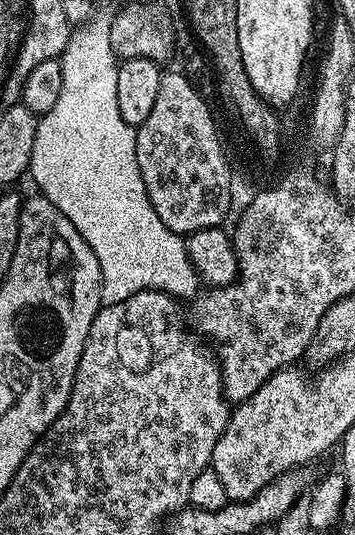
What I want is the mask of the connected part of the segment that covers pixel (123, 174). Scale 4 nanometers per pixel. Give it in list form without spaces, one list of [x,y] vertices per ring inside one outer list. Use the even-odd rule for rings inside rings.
[[[90,17],[88,22],[78,25],[70,33],[69,43],[65,46],[65,51],[59,56],[61,71],[63,72],[63,88],[59,88],[59,100],[55,100],[51,112],[42,114],[37,119],[35,148],[31,148],[28,177],[30,179],[33,177],[34,184],[41,189],[38,190],[40,197],[51,200],[51,204],[55,204],[55,208],[59,208],[59,212],[63,212],[63,216],[67,216],[67,220],[71,220],[71,224],[75,224],[75,232],[79,232],[79,236],[83,236],[83,240],[89,245],[91,252],[95,252],[95,260],[99,260],[99,268],[101,269],[101,300],[104,305],[119,304],[119,300],[127,300],[127,296],[135,296],[135,292],[143,292],[144,290],[163,290],[178,300],[192,300],[197,297],[202,289],[201,277],[197,275],[191,264],[189,253],[185,247],[185,238],[171,232],[171,228],[167,228],[167,224],[163,224],[163,220],[159,220],[159,212],[155,212],[155,208],[151,208],[151,200],[147,196],[147,188],[143,184],[143,176],[139,172],[139,164],[137,163],[136,129],[119,116],[119,104],[115,96],[115,84],[119,80],[119,72],[117,71],[119,59],[111,48],[111,40],[109,39],[110,19],[97,17]]]

